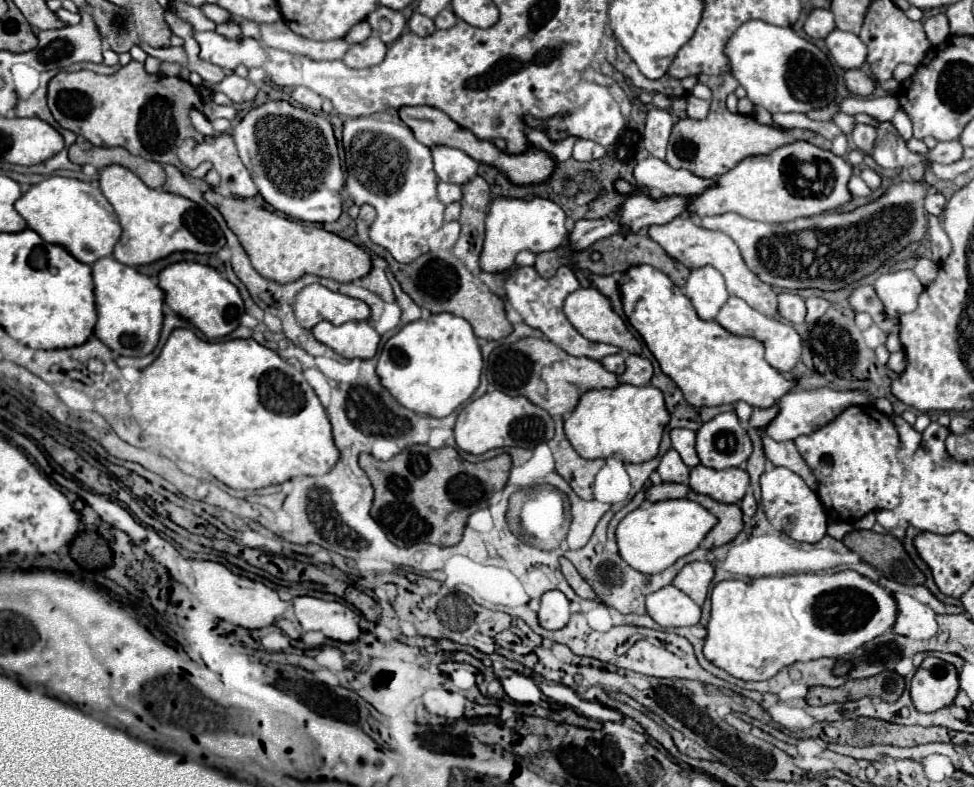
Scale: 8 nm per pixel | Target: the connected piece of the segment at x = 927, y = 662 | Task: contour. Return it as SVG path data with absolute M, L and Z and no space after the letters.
M926 657L910 683L910 697L918 711L932 713L948 707L958 693L958 671L936 657Z

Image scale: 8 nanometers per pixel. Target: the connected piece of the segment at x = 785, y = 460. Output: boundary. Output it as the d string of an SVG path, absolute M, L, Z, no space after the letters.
M764 435L762 437L762 449L764 449L764 455L766 455L768 461L772 461L774 465L788 467L790 471L794 471L796 475L800 475L812 491L818 489L816 479L814 479L810 467L806 467L806 463L804 463L802 457L798 459L798 451L796 451L794 441L774 441L768 435Z

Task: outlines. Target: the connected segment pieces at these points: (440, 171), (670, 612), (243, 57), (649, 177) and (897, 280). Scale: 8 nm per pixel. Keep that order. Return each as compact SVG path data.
M434 145L430 147L430 151L434 159L434 173L444 183L462 185L470 181L478 171L478 163L460 149Z
M666 585L646 597L646 613L664 629L690 627L700 621L700 607L674 585Z
M216 31L194 33L194 39L200 45L198 57L210 61L222 69L236 69L238 65L246 65L248 69L260 67L266 59L266 53L256 39L228 39L218 35Z
M646 157L634 167L636 183L664 195L698 195L714 187L712 179L700 179L686 169L672 169L666 161Z
M896 271L880 275L874 283L874 291L884 305L884 315L896 319L916 309L924 287L912 271Z

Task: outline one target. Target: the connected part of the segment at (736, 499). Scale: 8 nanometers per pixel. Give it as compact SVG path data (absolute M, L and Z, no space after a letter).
M698 465L690 469L690 487L720 503L740 503L740 499L746 495L748 483L748 473L740 467L716 471Z

